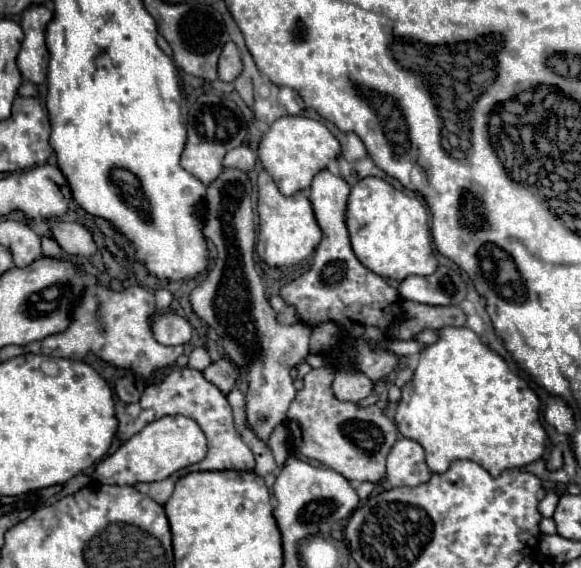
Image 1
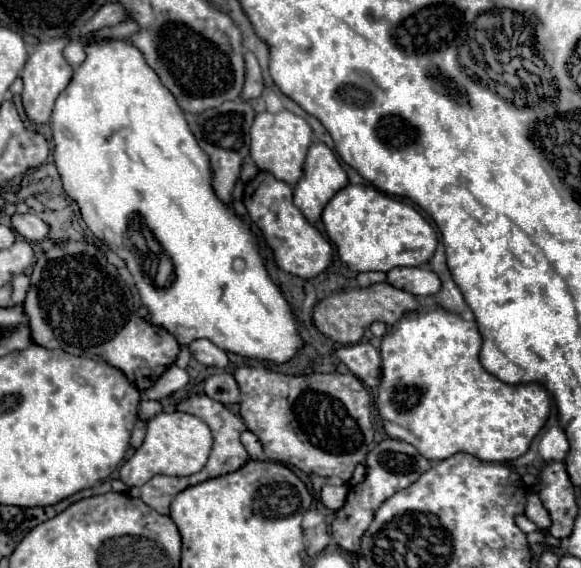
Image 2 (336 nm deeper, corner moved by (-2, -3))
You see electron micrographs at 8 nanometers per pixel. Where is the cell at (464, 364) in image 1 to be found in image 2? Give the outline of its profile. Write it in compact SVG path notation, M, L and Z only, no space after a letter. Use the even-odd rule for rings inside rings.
M447 309L409 313L381 341L383 377L379 385L377 409L389 437L407 441L429 461L443 461L463 451L481 461L511 461L527 453L533 437L541 431L549 417L549 395L539 383L507 385L487 373L479 361L481 335L475 321L465 321L461 315Z

